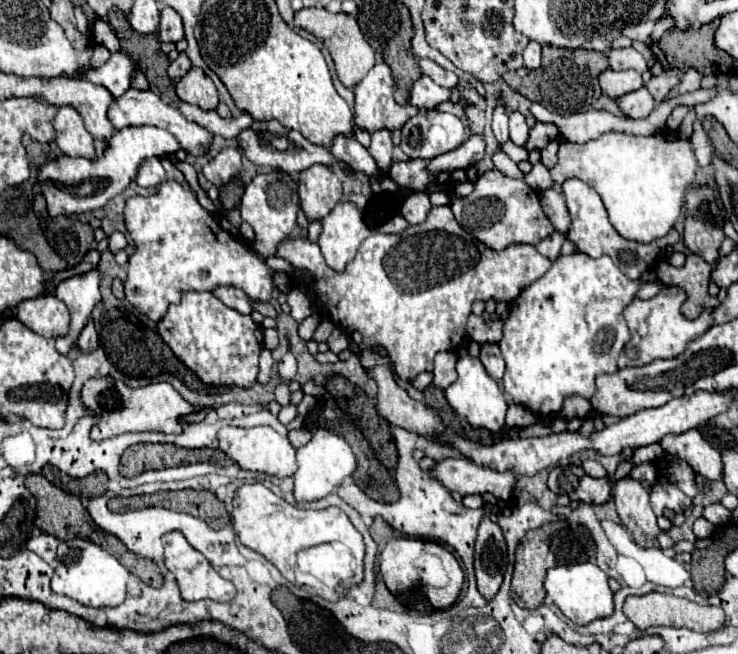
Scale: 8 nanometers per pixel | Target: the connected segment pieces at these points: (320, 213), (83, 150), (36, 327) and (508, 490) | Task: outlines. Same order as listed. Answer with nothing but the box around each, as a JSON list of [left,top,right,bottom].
[[298,166,342,222],[54,106,96,160],[14,294,70,338],[432,458,518,500]]

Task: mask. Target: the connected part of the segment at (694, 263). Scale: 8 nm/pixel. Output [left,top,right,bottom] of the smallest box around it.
[656,254,720,318]

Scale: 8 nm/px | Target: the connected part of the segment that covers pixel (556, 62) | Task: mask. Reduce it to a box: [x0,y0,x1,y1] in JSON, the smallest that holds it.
[504,46,608,116]

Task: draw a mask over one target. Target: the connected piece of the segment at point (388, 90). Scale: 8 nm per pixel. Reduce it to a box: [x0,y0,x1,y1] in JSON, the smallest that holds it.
[354,54,418,134]

